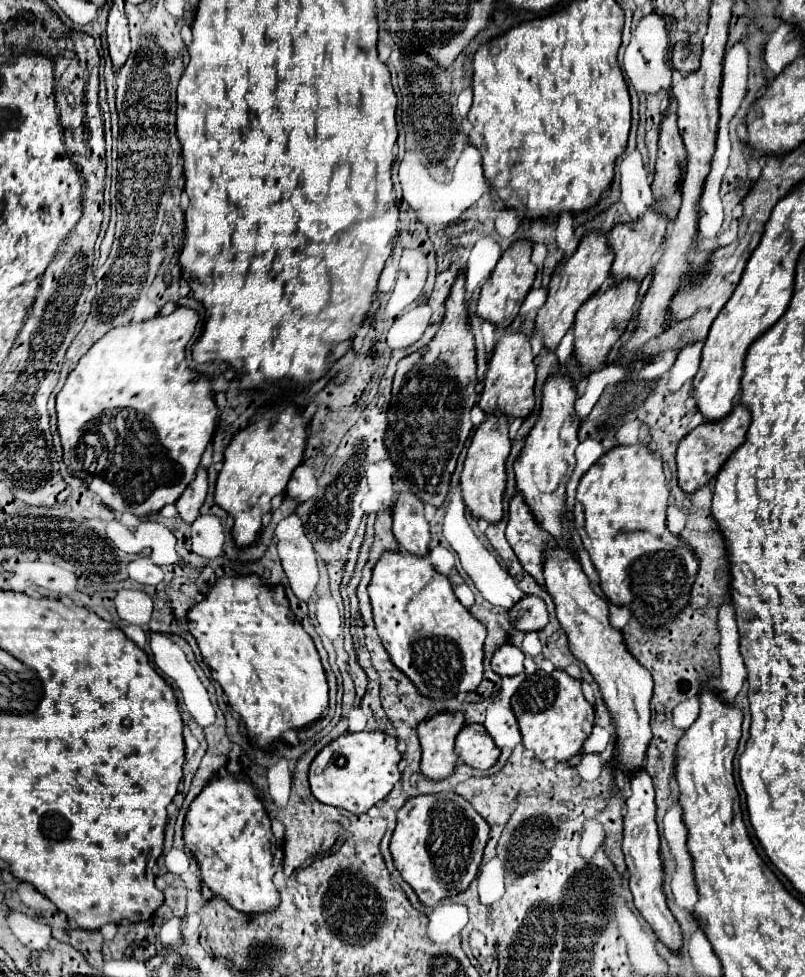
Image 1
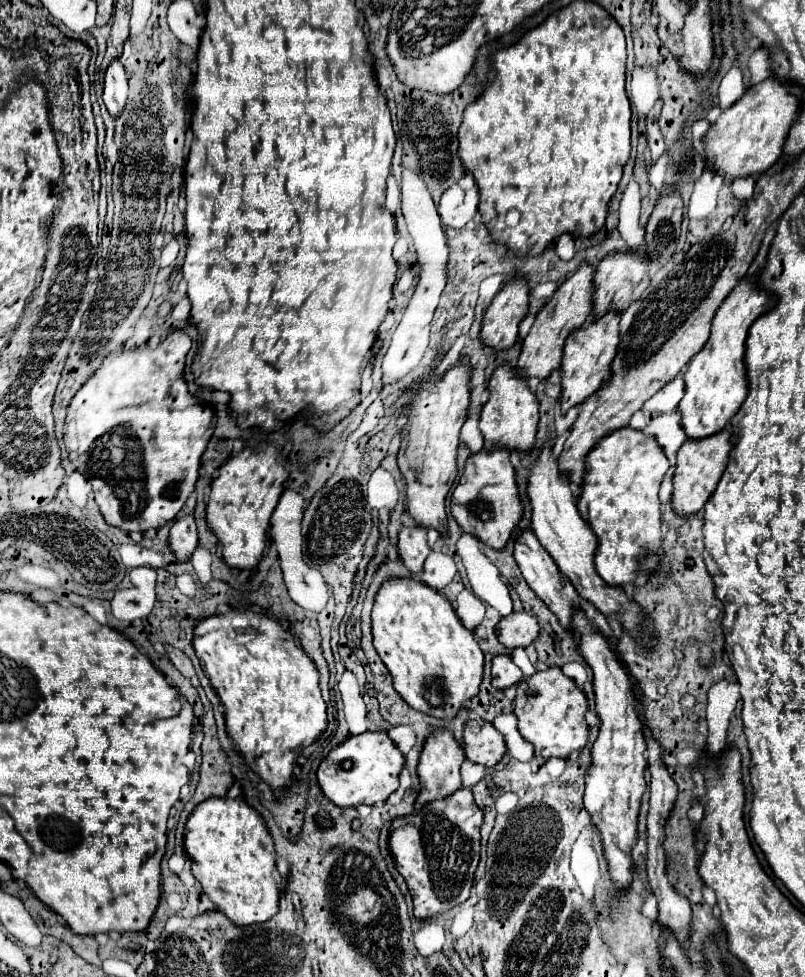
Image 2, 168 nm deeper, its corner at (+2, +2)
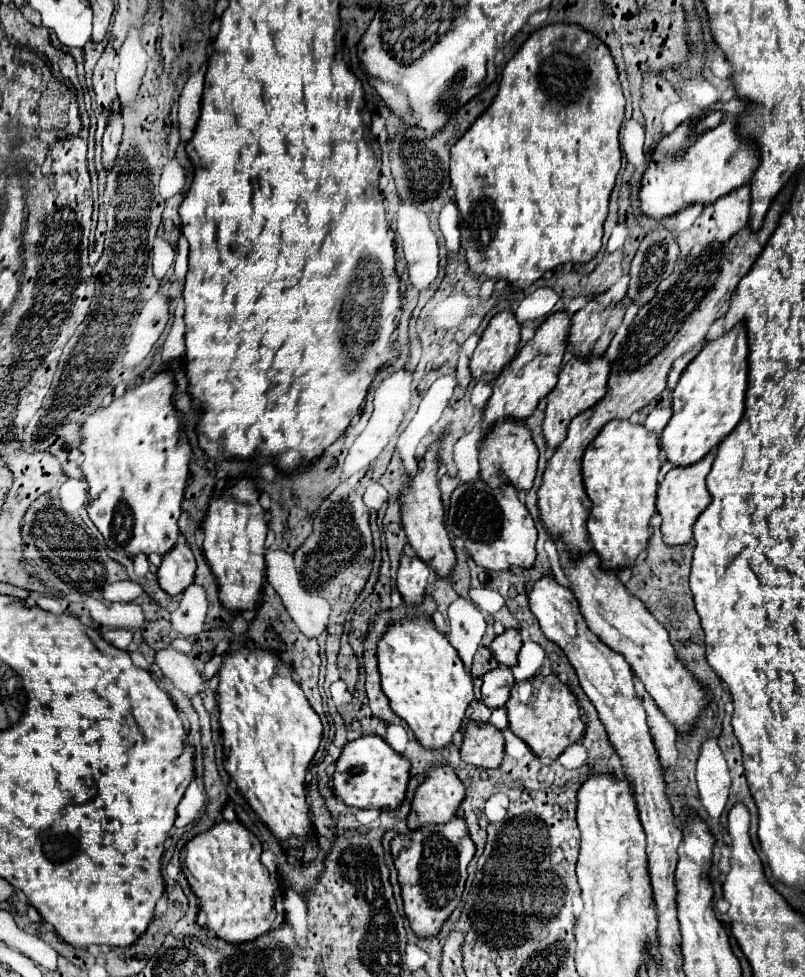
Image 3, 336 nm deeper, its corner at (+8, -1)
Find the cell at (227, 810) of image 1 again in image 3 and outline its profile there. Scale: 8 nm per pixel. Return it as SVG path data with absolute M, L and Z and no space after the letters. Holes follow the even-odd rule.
M238 820L216 822L184 846L186 878L208 916L208 928L230 944L254 940L272 928L276 918L274 892L268 870L260 862L262 844Z

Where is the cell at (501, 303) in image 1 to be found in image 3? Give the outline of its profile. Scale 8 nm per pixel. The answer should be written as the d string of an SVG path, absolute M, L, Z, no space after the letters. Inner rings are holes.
M510 310L496 314L474 350L470 360L470 370L476 380L492 382L502 368L514 358L520 342L520 322Z

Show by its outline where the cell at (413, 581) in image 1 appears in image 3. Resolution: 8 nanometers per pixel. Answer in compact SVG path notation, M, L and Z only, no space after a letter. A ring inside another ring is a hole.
M426 616L390 622L378 642L378 670L390 708L414 730L418 742L426 748L450 744L474 694L472 674L466 672L464 662L446 634Z

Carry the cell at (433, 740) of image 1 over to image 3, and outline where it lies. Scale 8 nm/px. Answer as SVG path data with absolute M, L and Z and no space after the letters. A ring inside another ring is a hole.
M434 764L428 768L424 782L416 788L410 814L406 818L408 828L420 828L420 824L442 824L458 812L464 798L464 784L448 764Z

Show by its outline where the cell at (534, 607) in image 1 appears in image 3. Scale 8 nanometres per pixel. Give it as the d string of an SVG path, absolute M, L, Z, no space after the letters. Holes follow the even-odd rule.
M516 628L504 630L490 644L490 650L492 650L494 658L500 664L506 664L506 666L514 666L516 664L516 656L518 656L520 648L522 648L522 638L520 638L520 632Z

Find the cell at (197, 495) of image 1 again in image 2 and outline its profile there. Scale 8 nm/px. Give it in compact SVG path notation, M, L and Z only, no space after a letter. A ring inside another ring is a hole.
M188 515L184 519L176 519L172 523L168 545L180 563L184 563L192 557L192 553L198 545L198 533L196 533L196 523L194 523L192 515Z

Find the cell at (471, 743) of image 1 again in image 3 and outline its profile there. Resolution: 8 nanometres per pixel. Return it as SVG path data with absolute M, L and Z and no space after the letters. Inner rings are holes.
M470 720L464 730L460 754L466 764L478 768L498 768L504 758L504 736L488 722Z

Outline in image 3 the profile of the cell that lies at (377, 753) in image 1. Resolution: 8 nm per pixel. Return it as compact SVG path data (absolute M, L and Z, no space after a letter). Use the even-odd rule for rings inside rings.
M360 736L344 746L334 764L332 790L346 806L356 808L398 808L406 796L408 760L394 752L380 736Z

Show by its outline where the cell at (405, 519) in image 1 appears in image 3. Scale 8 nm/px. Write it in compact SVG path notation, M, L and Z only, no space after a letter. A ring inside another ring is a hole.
M402 554L398 576L396 576L396 586L406 602L418 604L422 600L428 574L430 574L430 566L422 558L418 556L412 558L408 554Z

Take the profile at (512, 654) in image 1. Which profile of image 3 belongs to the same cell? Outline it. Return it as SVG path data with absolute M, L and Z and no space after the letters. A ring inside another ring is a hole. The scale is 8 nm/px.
M494 668L484 674L482 684L482 700L490 708L502 708L510 696L514 686L514 676L510 668Z

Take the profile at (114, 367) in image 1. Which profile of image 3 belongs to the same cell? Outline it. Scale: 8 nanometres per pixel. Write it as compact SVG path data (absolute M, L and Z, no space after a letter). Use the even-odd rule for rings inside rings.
M162 370L152 378L142 378L140 384L128 386L124 394L112 396L110 404L92 410L80 428L80 452L82 452L82 472L90 486L88 516L106 540L108 548L120 554L134 556L138 552L166 554L178 540L178 518L182 514L180 504L184 500L186 480L190 476L192 448L188 440L180 440L180 418L176 416L176 406L172 394L176 390L174 372Z

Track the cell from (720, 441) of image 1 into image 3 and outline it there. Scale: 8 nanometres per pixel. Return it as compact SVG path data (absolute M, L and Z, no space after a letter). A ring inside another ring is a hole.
M710 450L702 460L698 460L692 466L674 466L666 478L658 486L658 512L662 514L662 534L666 544L686 544L692 540L692 528L698 516L704 512L704 508L710 504L710 492L706 488L706 476L710 472L710 466L714 462L716 450Z

